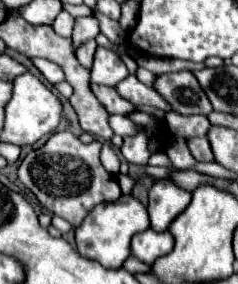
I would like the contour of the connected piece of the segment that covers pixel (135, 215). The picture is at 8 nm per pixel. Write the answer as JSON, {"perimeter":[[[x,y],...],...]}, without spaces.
{"perimeter":[[[124,196],[124,200],[96,206],[84,218],[82,226],[76,230],[76,246],[82,256],[102,262],[104,268],[120,268],[122,262],[130,256],[130,238],[136,232],[148,230],[148,226],[148,210],[134,196]]]}

